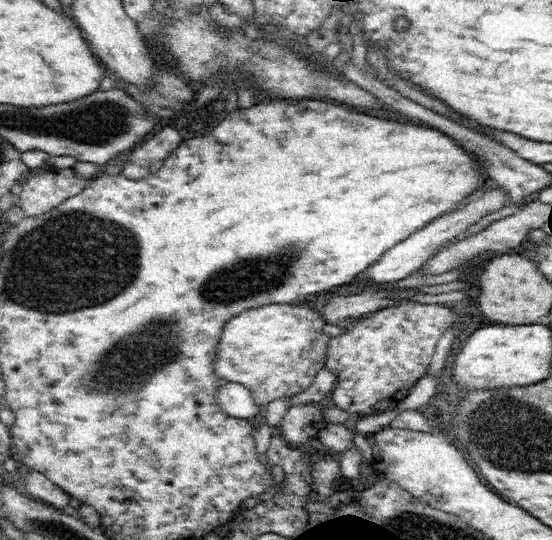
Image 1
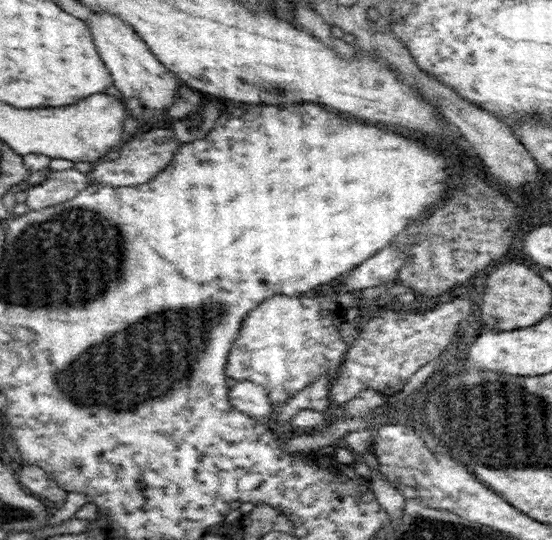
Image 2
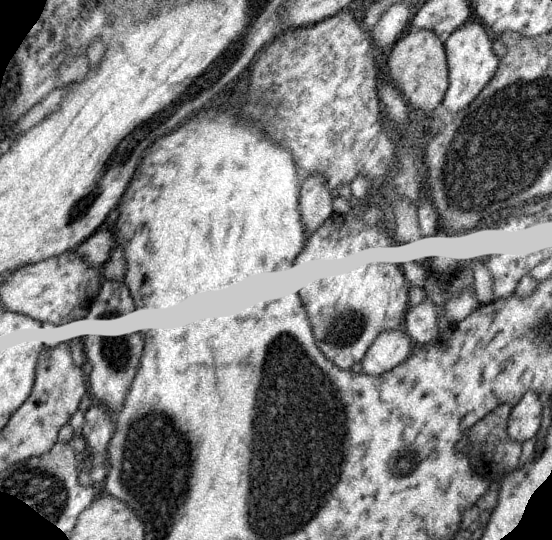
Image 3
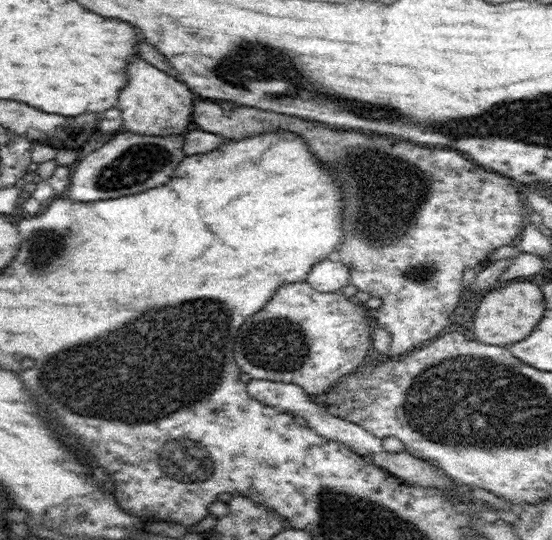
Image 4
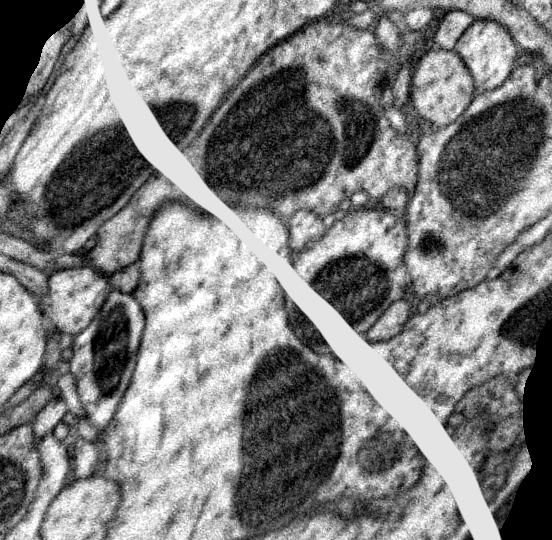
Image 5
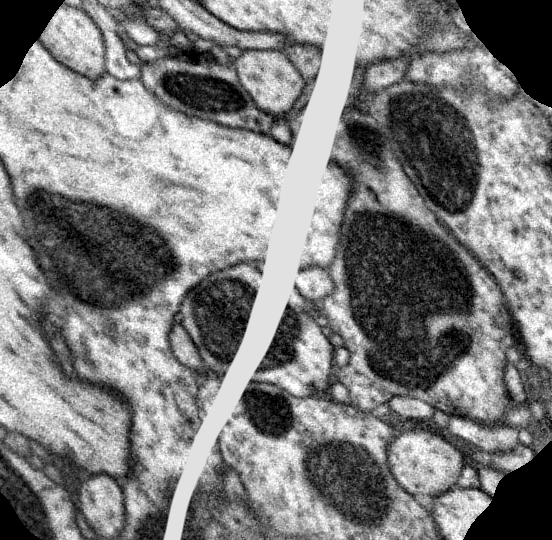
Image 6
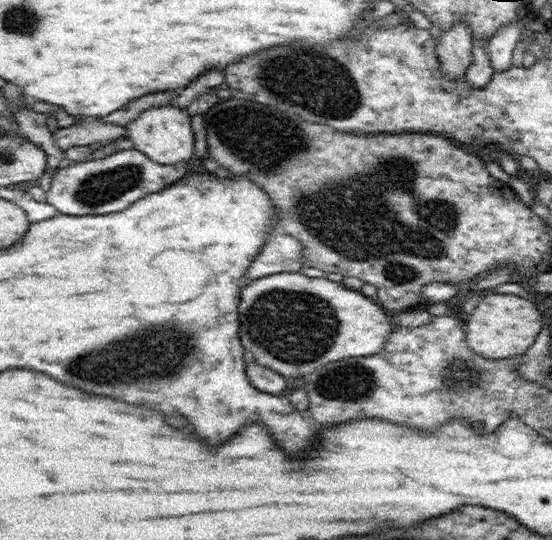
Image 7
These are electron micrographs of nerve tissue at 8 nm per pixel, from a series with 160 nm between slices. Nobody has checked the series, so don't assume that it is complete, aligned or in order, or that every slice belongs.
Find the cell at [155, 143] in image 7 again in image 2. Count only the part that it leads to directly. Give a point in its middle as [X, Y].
[148, 88]

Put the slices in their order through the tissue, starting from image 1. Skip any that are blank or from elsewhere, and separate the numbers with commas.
1, 2, 3, 4, 5, 6, 7

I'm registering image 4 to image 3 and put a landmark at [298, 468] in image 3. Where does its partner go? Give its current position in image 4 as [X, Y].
[124, 378]

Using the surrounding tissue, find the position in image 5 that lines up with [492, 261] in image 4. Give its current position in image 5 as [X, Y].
[384, 74]

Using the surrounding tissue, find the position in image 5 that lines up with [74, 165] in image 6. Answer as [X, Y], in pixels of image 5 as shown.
[210, 474]

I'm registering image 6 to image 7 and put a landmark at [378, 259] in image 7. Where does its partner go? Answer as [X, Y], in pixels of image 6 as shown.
[372, 332]

